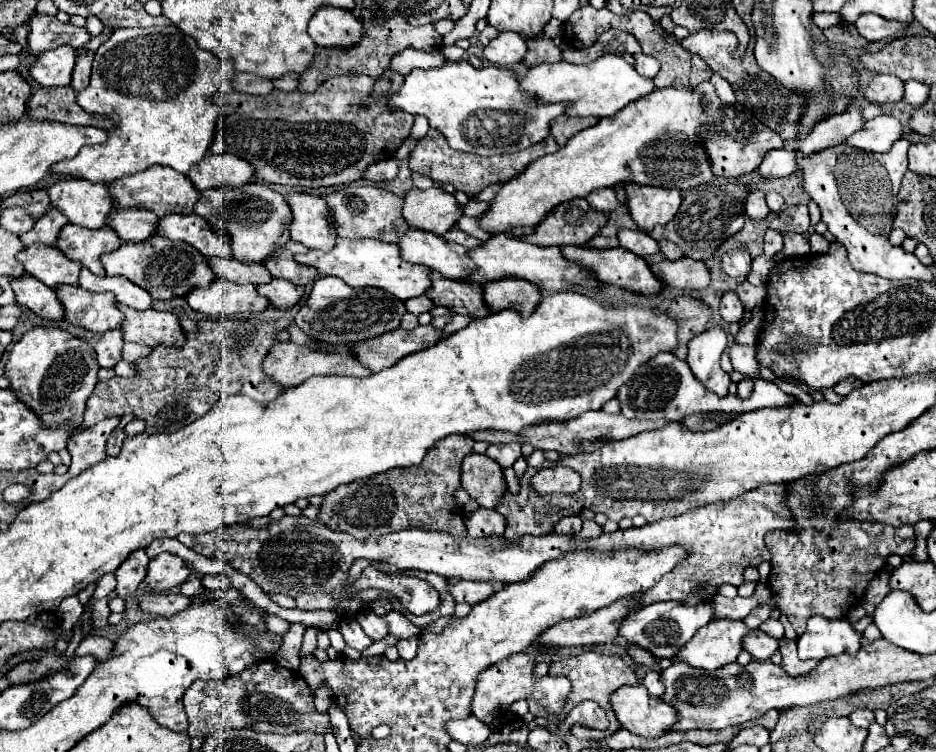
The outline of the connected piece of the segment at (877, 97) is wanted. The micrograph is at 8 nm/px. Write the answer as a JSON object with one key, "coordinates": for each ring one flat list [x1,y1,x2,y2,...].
{"coordinates":[[878,74,864,92,864,98,876,104,896,104,904,96,904,82,890,74]]}

